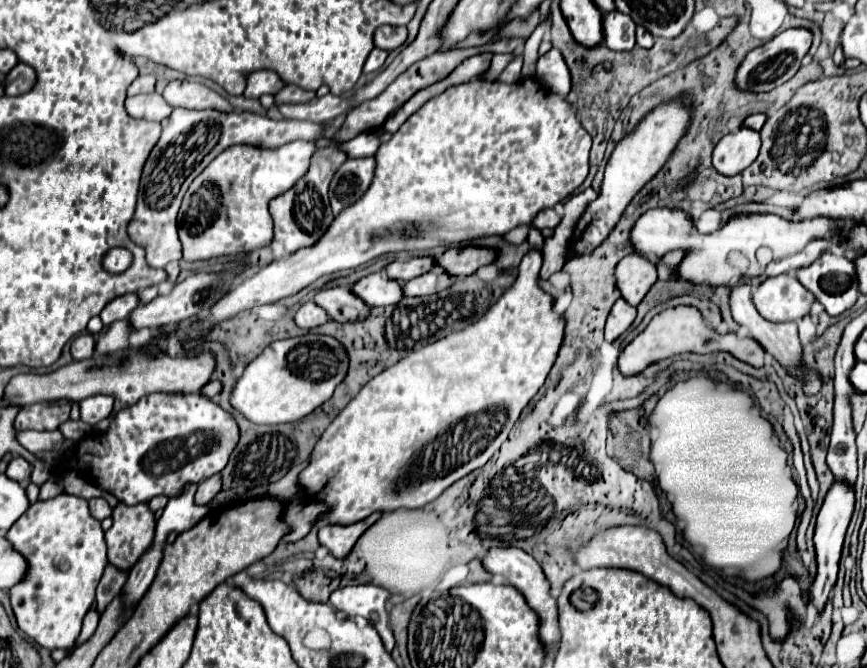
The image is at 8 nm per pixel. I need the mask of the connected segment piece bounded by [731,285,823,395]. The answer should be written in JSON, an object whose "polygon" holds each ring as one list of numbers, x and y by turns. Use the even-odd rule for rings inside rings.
{"polygon":[[739,285,733,289,731,293,731,313,733,313,733,319,741,325,743,333,757,339,763,349,767,353,771,353,781,365,783,369,789,369,791,377,799,379,801,385,803,385,803,391,807,395,817,395,821,391,821,385,823,385,823,379,821,375,815,371,815,369,809,369,803,361,803,347,801,347,801,341,799,341,799,331,797,331,797,323,789,321,789,323,769,323,767,319,763,319,759,315,759,311,755,309,753,301,751,301,751,287,749,285]]}

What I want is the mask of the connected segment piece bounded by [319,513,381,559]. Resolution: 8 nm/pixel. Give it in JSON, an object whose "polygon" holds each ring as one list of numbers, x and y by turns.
{"polygon":[[373,513,373,517,367,517,365,521,359,521,357,525,323,525,319,529,319,543,329,549,329,553,337,559,343,559,351,553,357,539,381,517,381,513]]}

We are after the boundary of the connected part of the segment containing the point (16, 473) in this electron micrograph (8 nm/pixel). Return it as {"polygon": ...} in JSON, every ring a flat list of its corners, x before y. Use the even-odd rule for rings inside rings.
{"polygon":[[13,457,7,467,7,477,19,483,27,483,31,479,31,465,23,457]]}

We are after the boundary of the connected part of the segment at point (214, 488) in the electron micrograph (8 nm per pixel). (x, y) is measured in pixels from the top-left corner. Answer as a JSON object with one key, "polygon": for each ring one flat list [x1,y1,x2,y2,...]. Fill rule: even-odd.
{"polygon":[[219,475,207,477,207,479,201,481,201,485,197,487,195,503,197,503,197,505,205,505,207,501,213,501,213,497,215,497,219,491,221,491,221,477,219,477]]}

